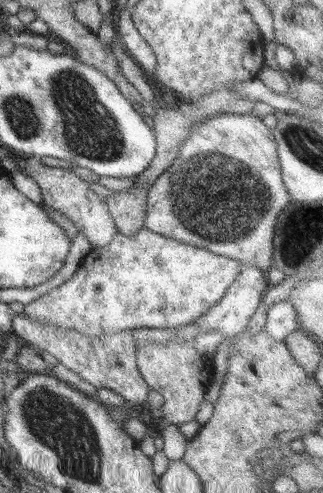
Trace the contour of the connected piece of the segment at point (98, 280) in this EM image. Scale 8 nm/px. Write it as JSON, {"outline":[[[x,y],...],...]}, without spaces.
{"outline":[[[141,228],[132,236],[117,233],[106,246],[91,249],[70,279],[25,305],[24,312],[31,322],[53,323],[61,329],[75,329],[87,337],[139,327],[183,328],[197,322],[197,318],[201,318],[207,310],[211,310],[211,306],[221,301],[243,269],[240,260],[212,254],[204,248],[184,244]]]}

